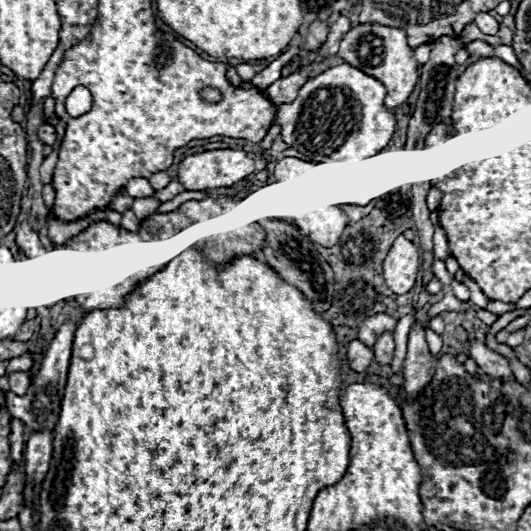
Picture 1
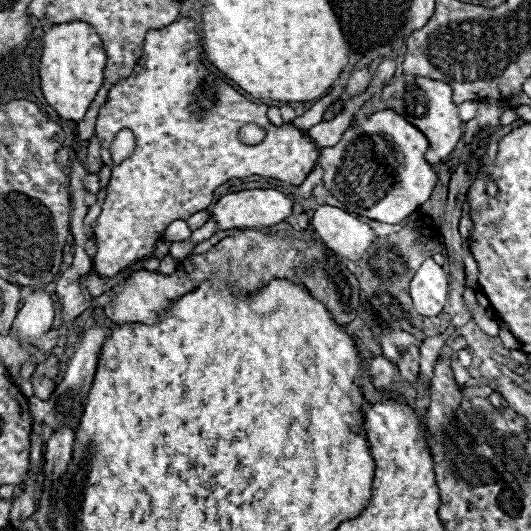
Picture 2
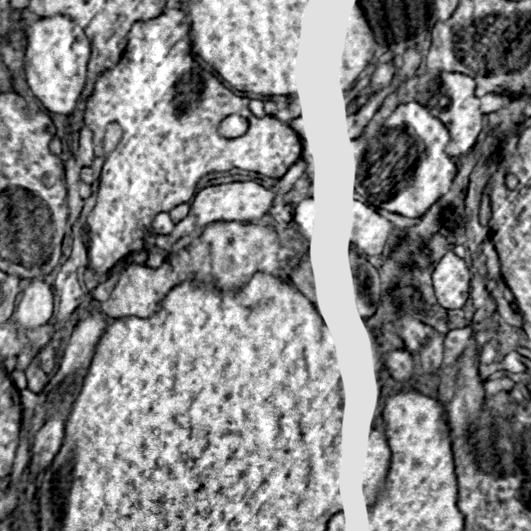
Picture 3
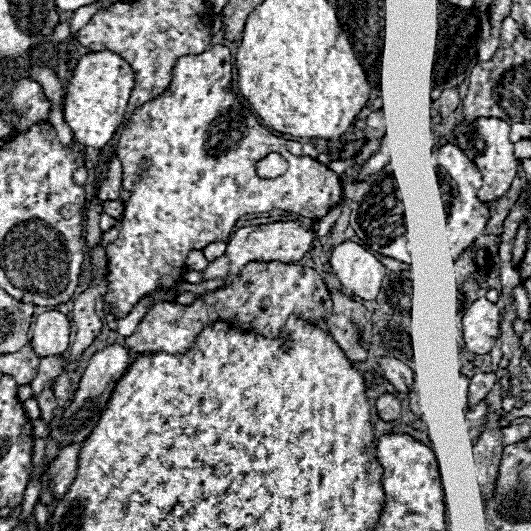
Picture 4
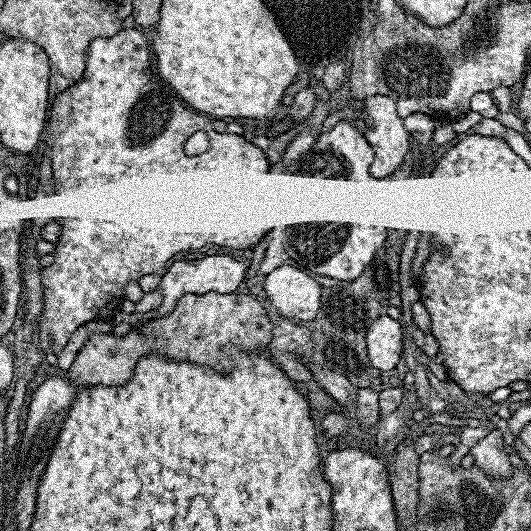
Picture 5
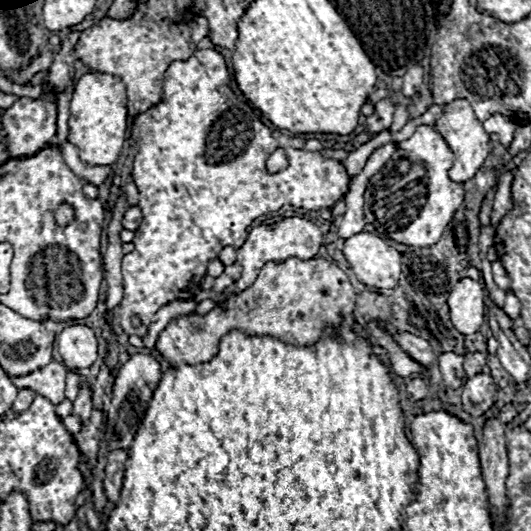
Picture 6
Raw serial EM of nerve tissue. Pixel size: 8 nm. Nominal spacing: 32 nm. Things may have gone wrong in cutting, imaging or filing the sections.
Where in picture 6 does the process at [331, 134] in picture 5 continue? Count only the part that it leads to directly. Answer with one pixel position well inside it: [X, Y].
[416, 213]

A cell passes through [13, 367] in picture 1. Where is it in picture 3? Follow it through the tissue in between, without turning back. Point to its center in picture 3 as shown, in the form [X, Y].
[46, 358]

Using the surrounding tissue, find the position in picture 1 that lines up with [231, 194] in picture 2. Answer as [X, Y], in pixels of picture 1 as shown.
[193, 156]

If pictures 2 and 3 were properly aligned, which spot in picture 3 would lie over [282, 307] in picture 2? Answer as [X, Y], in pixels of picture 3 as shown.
[267, 300]

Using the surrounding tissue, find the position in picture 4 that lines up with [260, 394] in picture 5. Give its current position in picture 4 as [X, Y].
[318, 371]

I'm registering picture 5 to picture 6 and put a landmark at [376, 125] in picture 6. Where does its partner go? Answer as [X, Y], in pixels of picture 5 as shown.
[297, 116]

